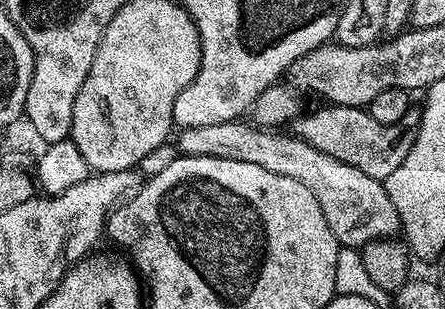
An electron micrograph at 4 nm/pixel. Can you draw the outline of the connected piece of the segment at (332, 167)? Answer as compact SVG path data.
M248 120L206 124L202 128L186 128L175 135L174 145L181 155L214 156L218 160L242 160L242 164L258 164L277 176L290 176L298 180L318 200L330 232L340 241L341 247L363 248L383 238L395 239L401 233L400 217L390 204L383 181L366 176L359 168L342 164L326 152L318 152L309 142L289 133L259 128Z

